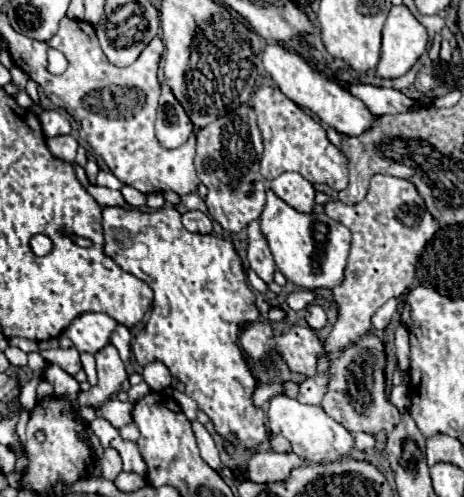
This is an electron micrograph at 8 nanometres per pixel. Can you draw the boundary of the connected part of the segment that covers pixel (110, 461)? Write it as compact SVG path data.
M114 448L104 450L100 464L102 464L102 476L108 480L114 480L122 472L122 458Z

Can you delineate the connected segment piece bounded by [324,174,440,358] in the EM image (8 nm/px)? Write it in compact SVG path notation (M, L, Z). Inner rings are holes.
M376 174L370 180L368 194L362 202L346 206L340 200L334 200L324 206L324 212L352 230L352 248L344 278L332 288L332 298L338 304L338 320L324 342L330 358L350 342L356 342L360 336L370 332L370 318L382 304L412 288L418 256L440 226L410 180L384 174Z

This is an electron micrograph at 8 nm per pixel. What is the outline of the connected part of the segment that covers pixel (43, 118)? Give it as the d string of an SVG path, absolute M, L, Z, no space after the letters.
M44 110L40 114L40 122L42 122L42 130L44 134L50 136L60 136L60 134L70 134L70 122L58 112L58 110Z

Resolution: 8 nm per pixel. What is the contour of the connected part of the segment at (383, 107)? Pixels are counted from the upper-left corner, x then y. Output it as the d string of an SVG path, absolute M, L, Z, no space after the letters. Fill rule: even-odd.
M356 84L356 86L348 86L348 92L354 94L356 98L360 98L374 116L400 114L400 112L408 112L416 106L414 100L410 100L408 96L404 96L402 92L398 92L394 88Z

